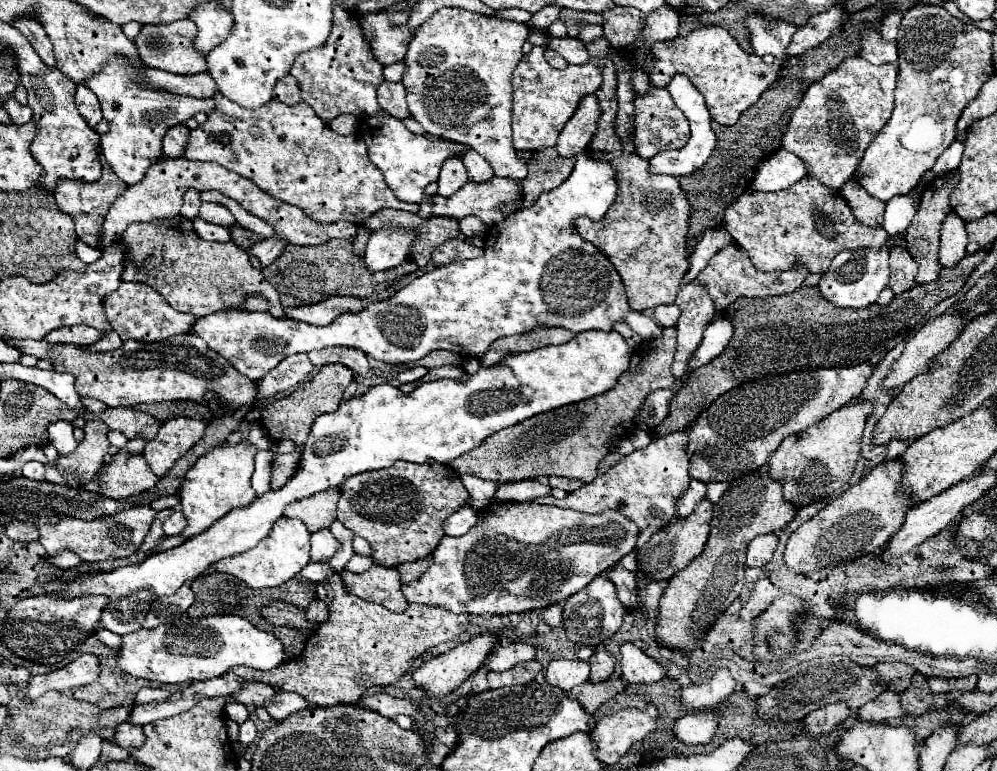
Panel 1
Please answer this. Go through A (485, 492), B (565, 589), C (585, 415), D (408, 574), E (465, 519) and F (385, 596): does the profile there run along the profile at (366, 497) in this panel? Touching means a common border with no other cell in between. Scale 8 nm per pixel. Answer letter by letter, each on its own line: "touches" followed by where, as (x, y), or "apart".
A: touches (464, 488)
B: touches (437, 544)
C: touches (453, 470)
D: touches (413, 561)
E: touches (449, 516)
F: touches (385, 566)

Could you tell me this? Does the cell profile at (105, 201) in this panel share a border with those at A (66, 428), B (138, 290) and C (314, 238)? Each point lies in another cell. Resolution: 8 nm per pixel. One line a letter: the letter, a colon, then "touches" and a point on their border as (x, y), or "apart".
A: apart
B: apart
C: touches (108, 213)

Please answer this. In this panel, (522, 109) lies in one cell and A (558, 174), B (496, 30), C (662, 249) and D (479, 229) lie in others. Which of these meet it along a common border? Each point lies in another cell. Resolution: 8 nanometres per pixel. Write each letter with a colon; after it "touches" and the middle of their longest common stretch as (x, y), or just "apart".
A: touches (544, 149)
B: touches (512, 103)
C: touches (601, 77)
D: apart

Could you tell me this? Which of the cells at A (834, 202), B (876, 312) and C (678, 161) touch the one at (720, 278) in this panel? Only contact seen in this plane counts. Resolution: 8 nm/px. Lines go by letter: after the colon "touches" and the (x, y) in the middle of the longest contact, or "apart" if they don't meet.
A: touches (768, 271)
B: touches (761, 297)
C: apart

